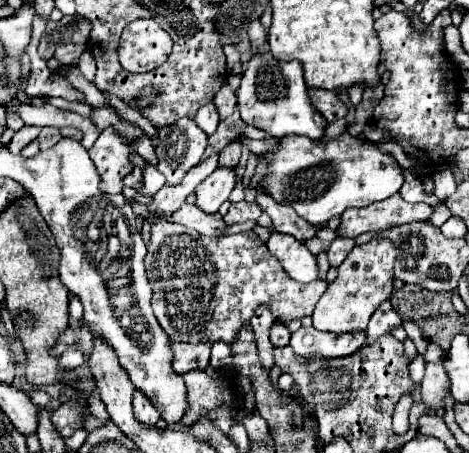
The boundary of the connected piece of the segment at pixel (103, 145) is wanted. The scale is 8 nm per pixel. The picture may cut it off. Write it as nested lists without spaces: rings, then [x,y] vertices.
[[[113,126],[99,134],[89,156],[101,176],[101,192],[119,194],[123,190],[123,178],[133,170],[131,154],[135,152],[135,144],[135,140],[117,134]]]

